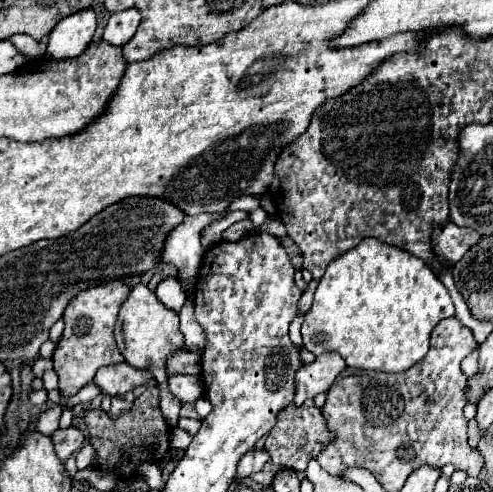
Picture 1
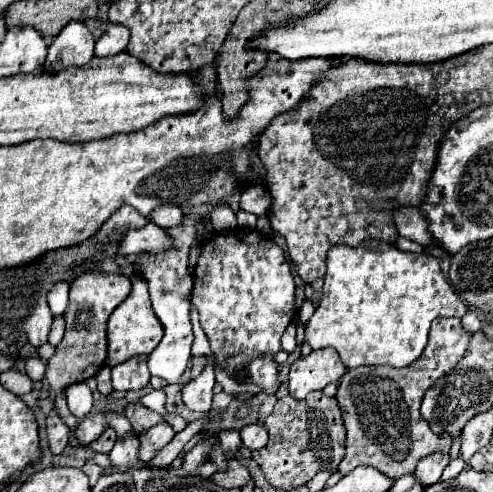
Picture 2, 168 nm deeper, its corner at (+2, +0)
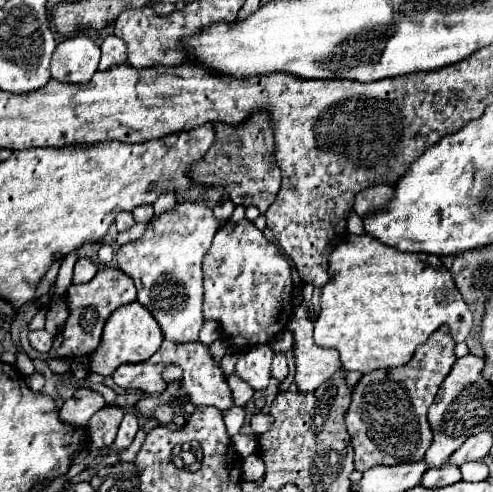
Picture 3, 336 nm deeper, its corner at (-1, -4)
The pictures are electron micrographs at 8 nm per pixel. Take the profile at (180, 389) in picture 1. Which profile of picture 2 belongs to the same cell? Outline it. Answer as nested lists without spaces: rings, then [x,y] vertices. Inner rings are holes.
[[[186,216],[184,226],[170,228],[174,246],[170,252],[164,254],[140,254],[138,264],[140,272],[148,282],[150,288],[150,298],[152,298],[152,308],[158,316],[158,320],[164,326],[164,336],[160,344],[148,354],[148,370],[152,376],[164,378],[168,384],[180,384],[182,374],[190,362],[190,346],[194,340],[192,334],[192,324],[190,324],[190,290],[192,290],[192,278],[190,278],[189,250],[194,238],[194,222],[198,216]]]

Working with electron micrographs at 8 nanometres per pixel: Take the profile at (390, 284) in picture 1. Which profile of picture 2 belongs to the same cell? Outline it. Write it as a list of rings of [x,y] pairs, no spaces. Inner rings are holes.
[[[364,242],[358,248],[350,246],[332,246],[326,258],[326,276],[322,288],[322,300],[316,306],[316,312],[310,316],[304,340],[312,350],[334,348],[340,354],[340,360],[346,368],[358,366],[380,366],[388,364],[394,368],[404,368],[412,364],[424,350],[428,340],[428,330],[434,318],[462,318],[468,308],[458,298],[458,294],[446,282],[438,262],[428,254],[402,252],[386,242]]]

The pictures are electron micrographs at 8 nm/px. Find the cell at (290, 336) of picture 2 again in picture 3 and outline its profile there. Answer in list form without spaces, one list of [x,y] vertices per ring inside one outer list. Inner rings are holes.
[[[277,354],[271,362],[271,378],[275,378],[279,384],[287,378],[289,368],[287,368],[287,358],[283,354]]]

